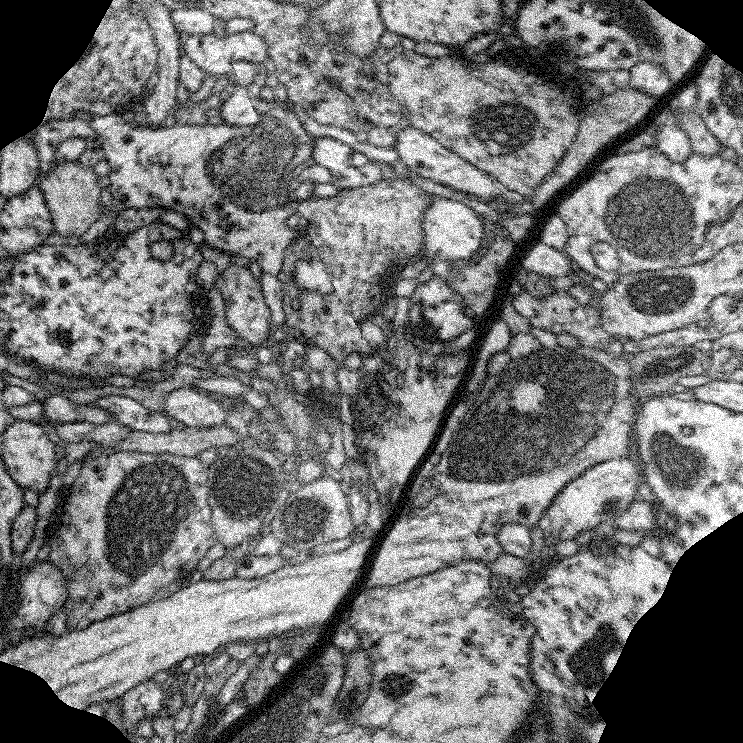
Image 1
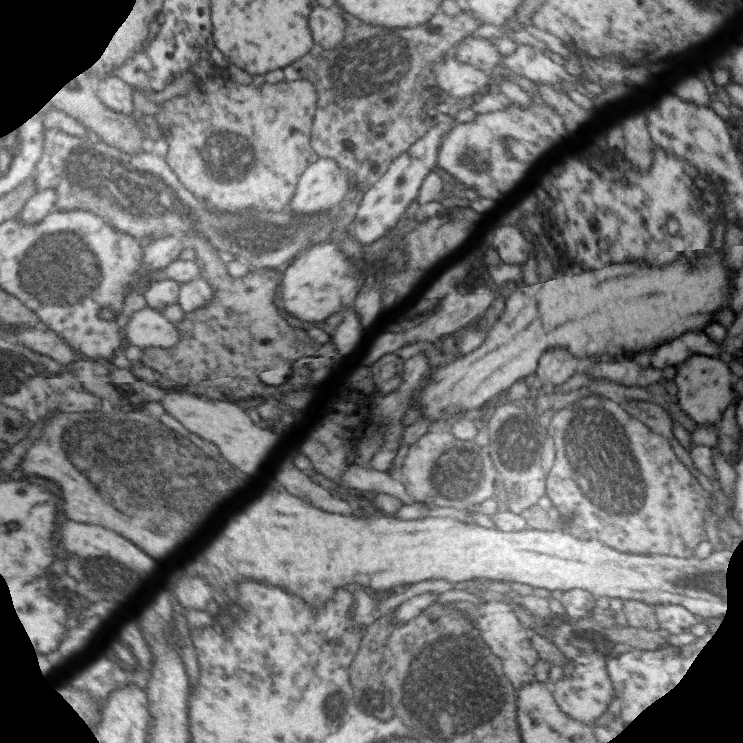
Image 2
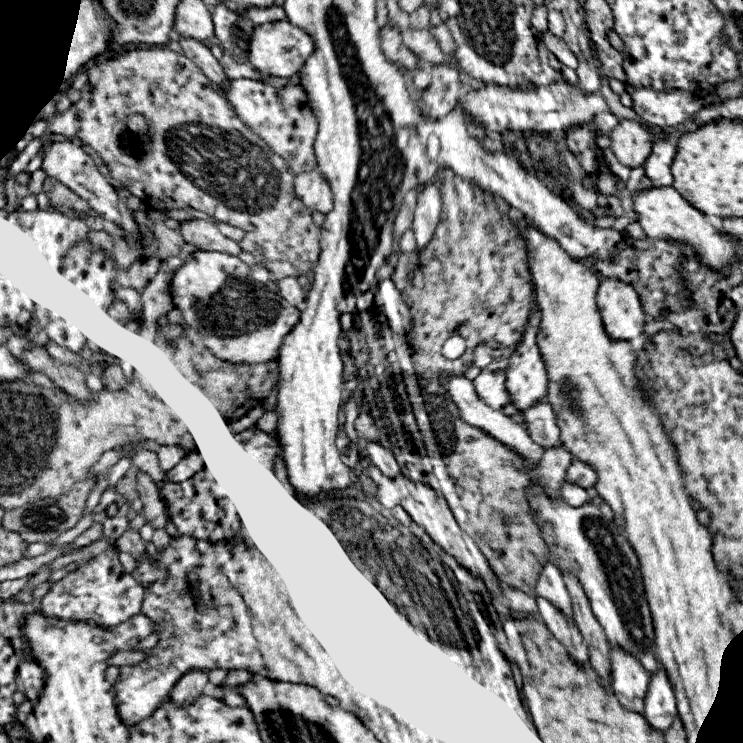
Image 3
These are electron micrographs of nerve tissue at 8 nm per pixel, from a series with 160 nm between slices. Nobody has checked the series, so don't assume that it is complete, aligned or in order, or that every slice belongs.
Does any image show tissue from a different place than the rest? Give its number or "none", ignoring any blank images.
none

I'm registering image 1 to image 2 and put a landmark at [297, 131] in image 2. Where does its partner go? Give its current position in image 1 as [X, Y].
[427, 95]

